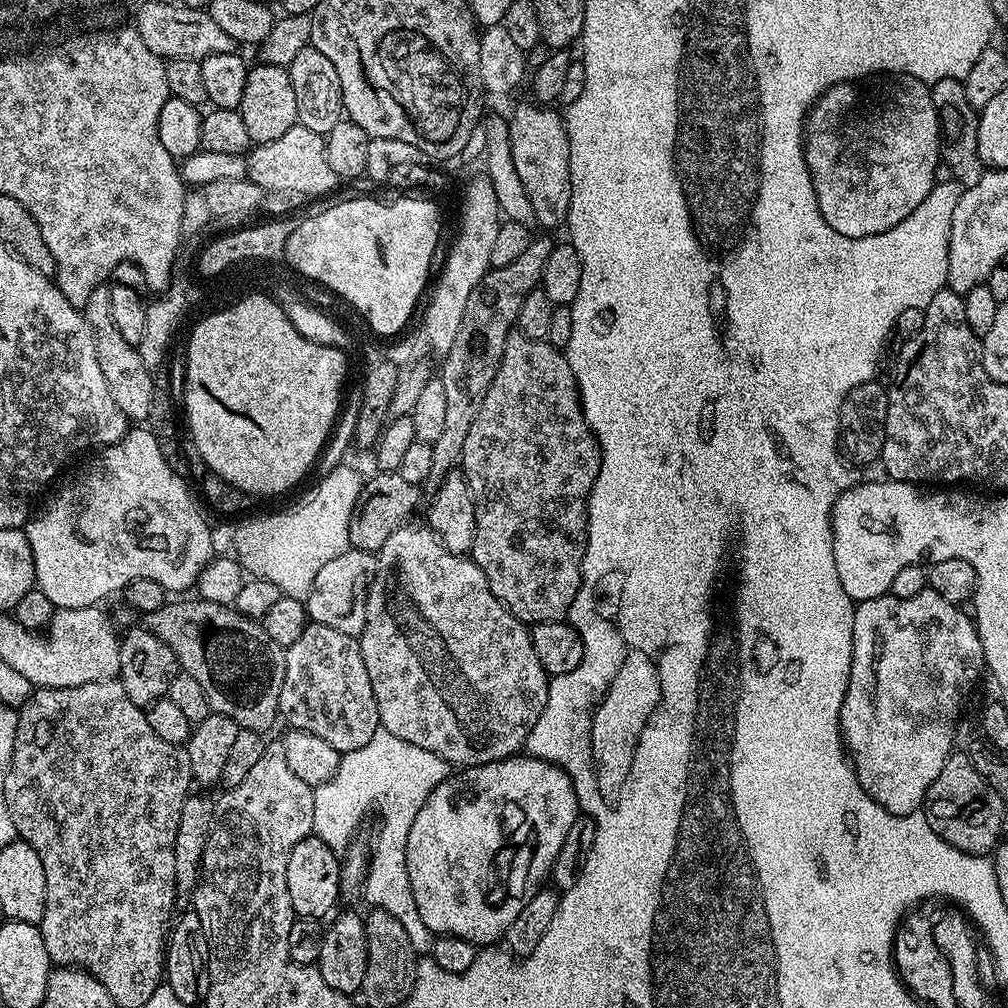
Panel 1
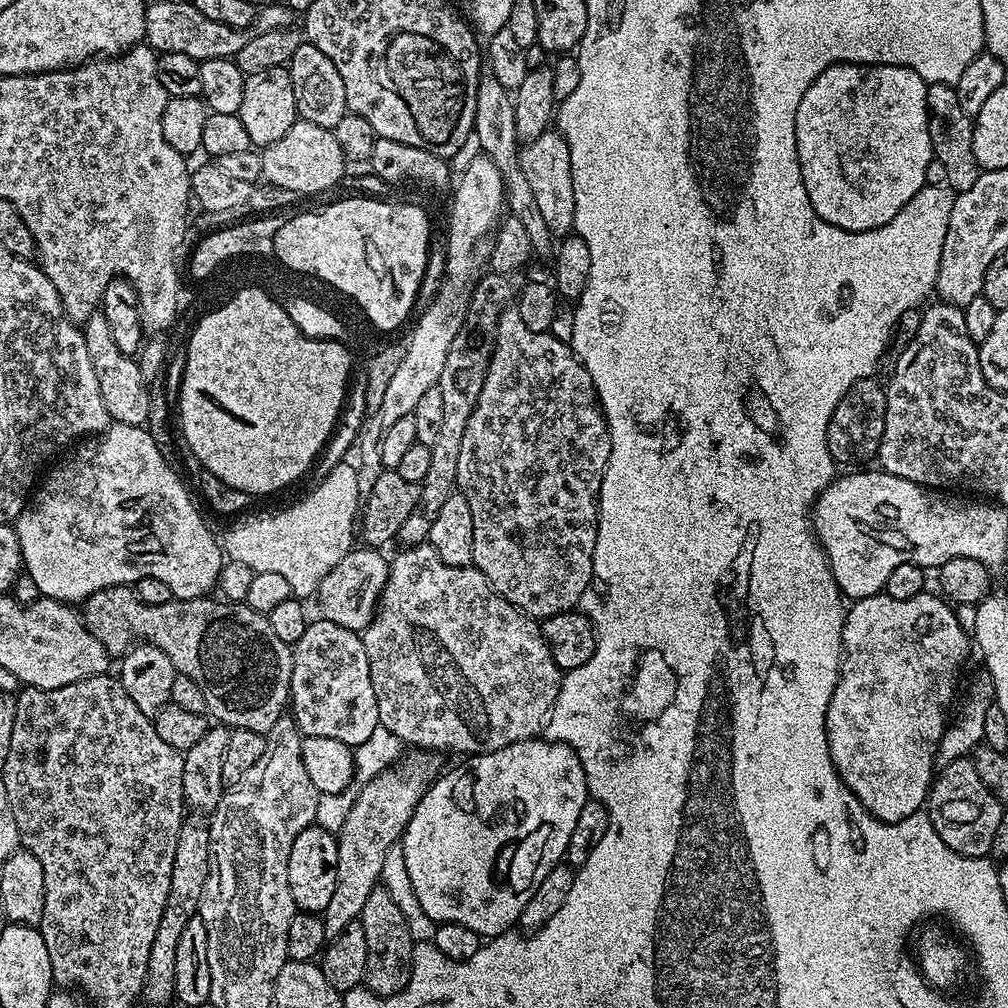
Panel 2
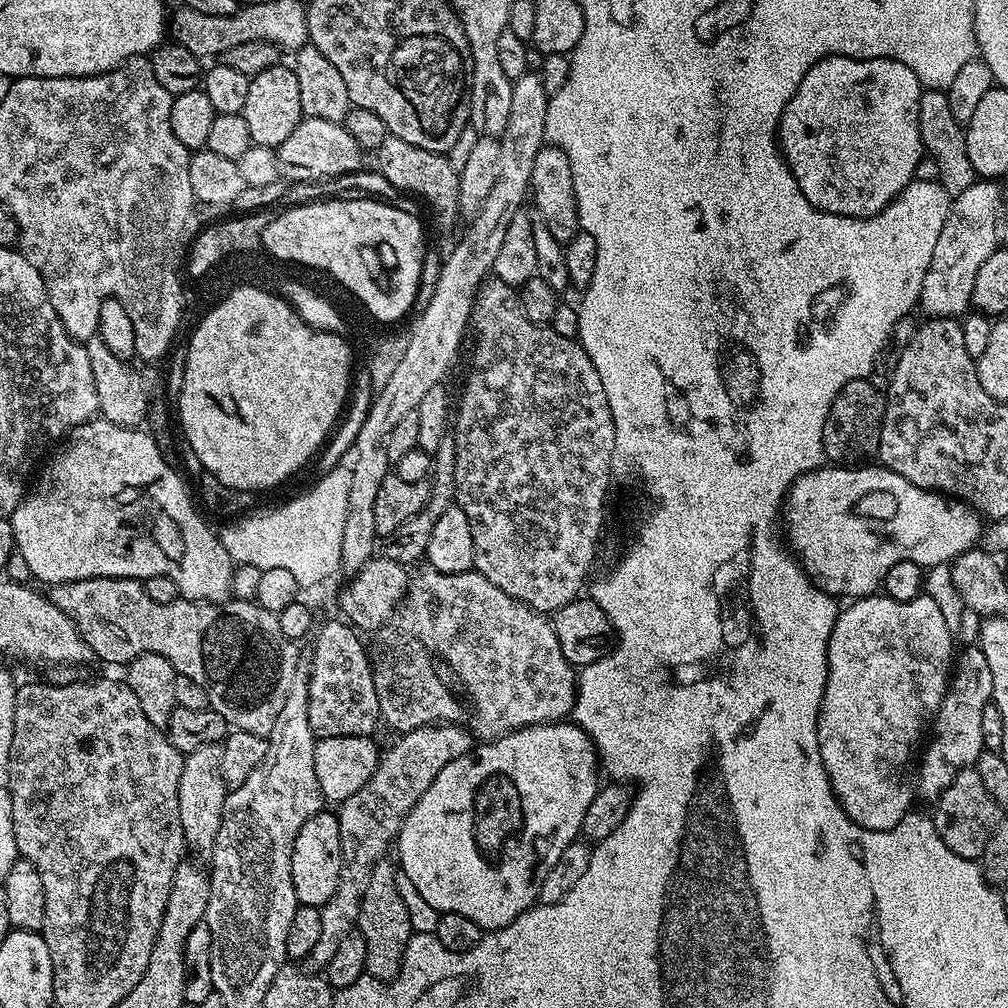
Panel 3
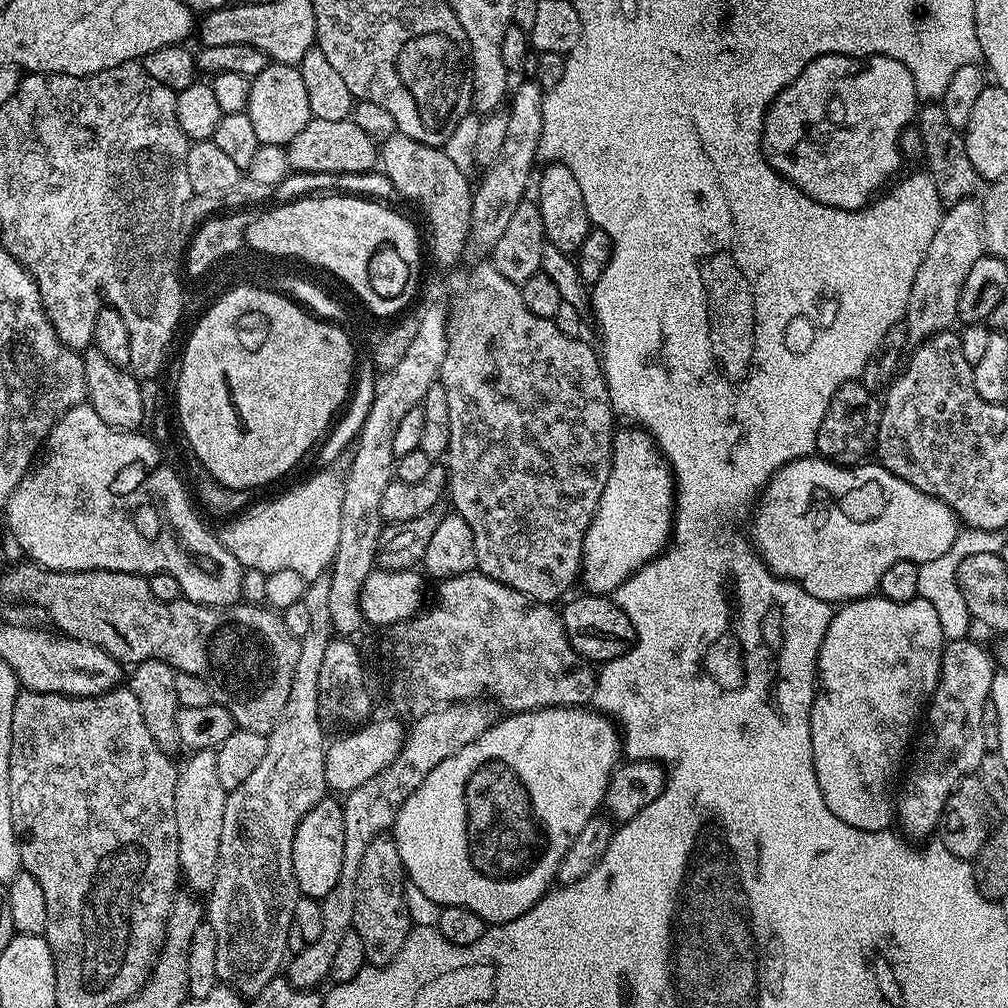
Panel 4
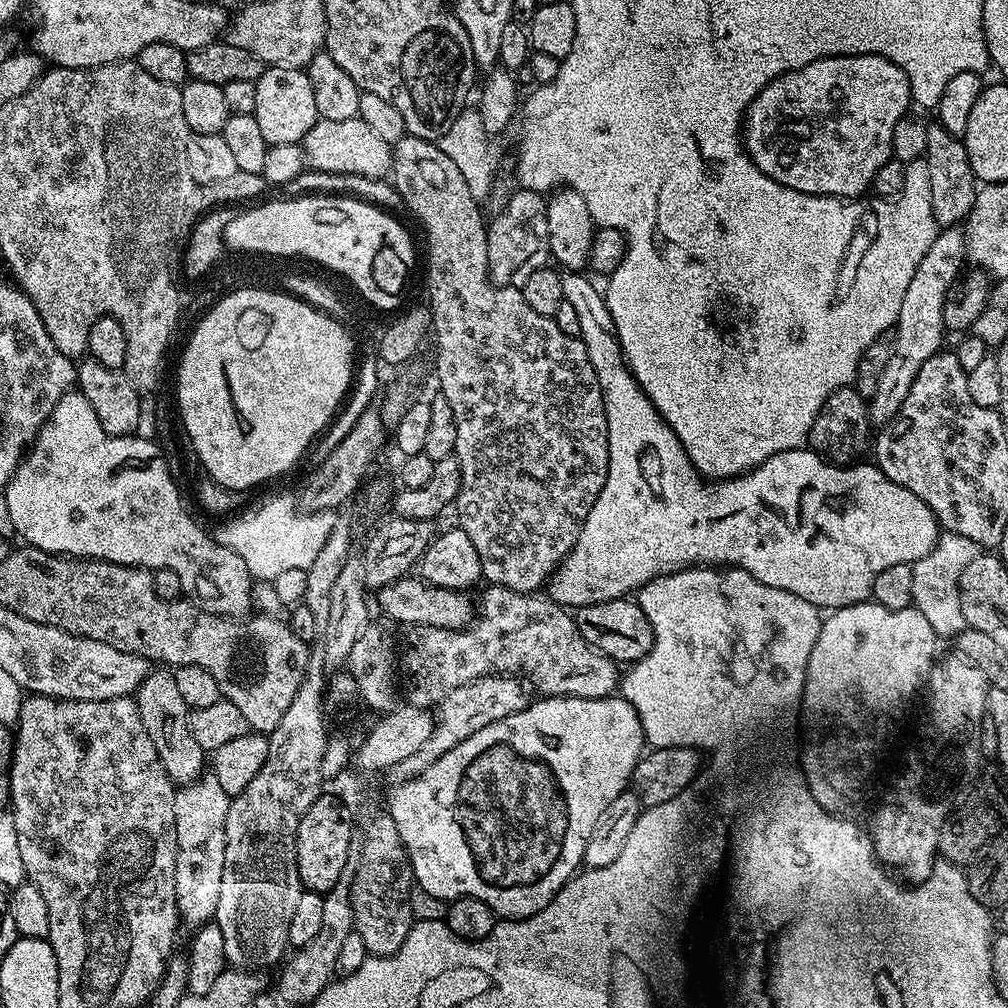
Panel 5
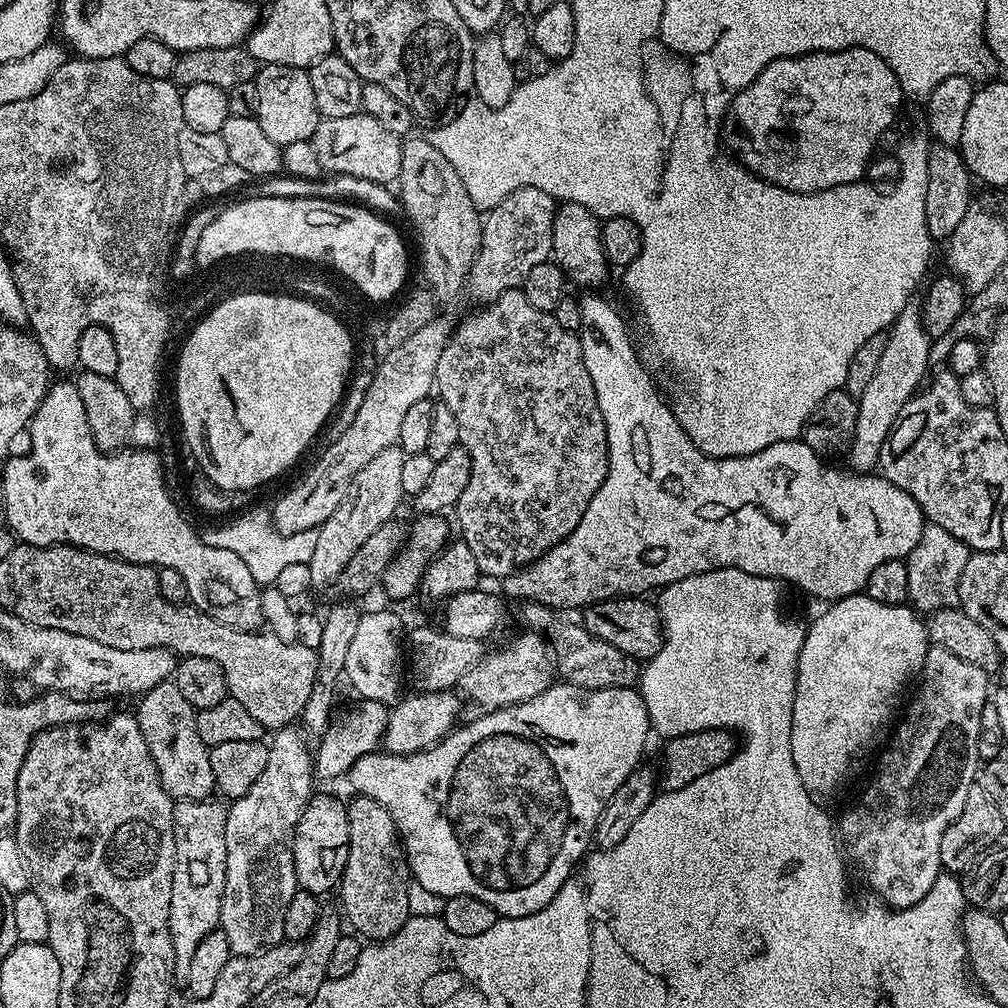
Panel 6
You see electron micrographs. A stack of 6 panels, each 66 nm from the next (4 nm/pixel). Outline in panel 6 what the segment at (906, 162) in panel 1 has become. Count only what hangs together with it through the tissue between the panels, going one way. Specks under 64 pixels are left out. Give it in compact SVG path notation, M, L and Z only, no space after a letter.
M847 48L837 52L811 52L809 56L793 56L782 60L770 62L750 86L746 86L741 92L737 92L732 100L730 109L730 120L732 116L732 125L727 125L723 133L722 140L730 149L731 155L739 160L749 172L760 177L765 184L773 184L779 188L785 188L791 192L807 192L809 194L828 194L838 186L855 184L865 179L864 171L868 168L868 163L872 160L872 155L876 152L876 143L884 136L884 131L896 120L896 115L900 112L900 103L905 103L906 97L900 88L898 78L890 66L878 54L874 54L865 48Z

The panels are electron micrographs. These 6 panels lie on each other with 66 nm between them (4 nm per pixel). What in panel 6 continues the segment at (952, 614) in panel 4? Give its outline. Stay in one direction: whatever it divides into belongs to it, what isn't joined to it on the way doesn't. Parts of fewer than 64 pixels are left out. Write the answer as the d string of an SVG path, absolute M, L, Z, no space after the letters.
M925 523L918 546L906 558L910 574L910 594L908 599L913 609L931 614L943 608L954 608L960 603L960 579L966 566L970 550L954 534L942 530L942 526Z

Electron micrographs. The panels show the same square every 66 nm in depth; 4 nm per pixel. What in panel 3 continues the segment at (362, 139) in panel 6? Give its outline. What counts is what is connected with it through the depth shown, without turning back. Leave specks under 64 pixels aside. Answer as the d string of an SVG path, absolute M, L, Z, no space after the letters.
M305 116L298 126L294 126L290 138L286 138L286 142L282 142L276 149L280 175L292 184L327 182L340 175L355 172L361 167L360 156L362 156L362 149L358 146L358 142L354 142L354 134L350 134L350 130L346 130L343 124L326 122L326 118L310 118L309 116Z

